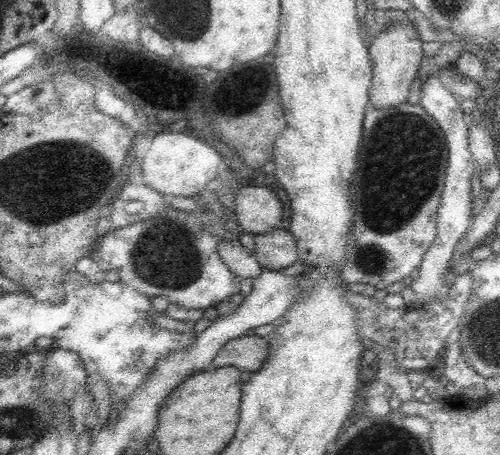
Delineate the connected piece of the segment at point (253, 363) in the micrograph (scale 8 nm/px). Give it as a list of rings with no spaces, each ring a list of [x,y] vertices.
[[[242,335],[226,342],[212,362],[212,369],[235,367],[238,371],[257,372],[268,358],[269,339]]]

